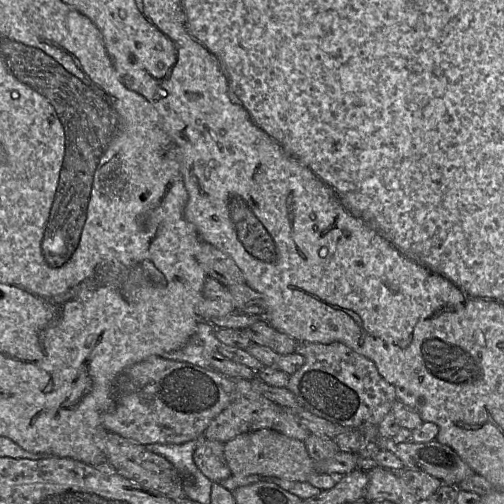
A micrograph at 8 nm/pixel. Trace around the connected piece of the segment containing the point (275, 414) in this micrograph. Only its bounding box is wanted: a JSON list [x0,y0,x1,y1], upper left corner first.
[204,379,311,443]

